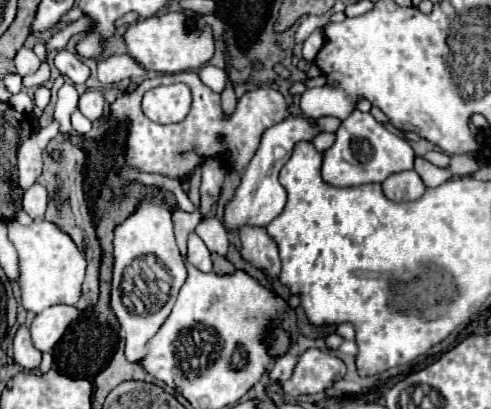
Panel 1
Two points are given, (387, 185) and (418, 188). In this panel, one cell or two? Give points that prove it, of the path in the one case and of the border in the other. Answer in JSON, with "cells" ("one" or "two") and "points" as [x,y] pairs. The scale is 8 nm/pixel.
{"cells":"one","points":[[406,177]]}

